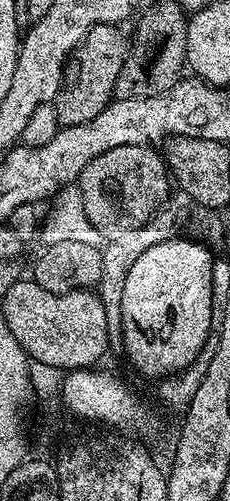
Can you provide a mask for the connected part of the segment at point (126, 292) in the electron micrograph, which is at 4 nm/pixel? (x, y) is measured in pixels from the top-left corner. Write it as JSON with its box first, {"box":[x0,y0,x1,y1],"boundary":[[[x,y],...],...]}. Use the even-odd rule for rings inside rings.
{"box":[120,237,214,377],"boundary":[[[173,237],[163,239],[161,243],[156,243],[150,249],[146,249],[146,253],[142,253],[142,257],[138,257],[138,261],[134,261],[134,265],[130,265],[130,273],[126,273],[126,285],[122,289],[122,321],[120,322],[120,334],[124,337],[123,354],[128,354],[128,359],[141,371],[144,375],[158,375],[156,377],[171,377],[185,371],[195,359],[201,358],[204,346],[209,346],[210,336],[213,334],[212,318],[214,312],[211,309],[211,303],[214,300],[212,294],[212,255],[213,252],[205,247],[203,243],[197,243],[194,239],[187,237]]]}

